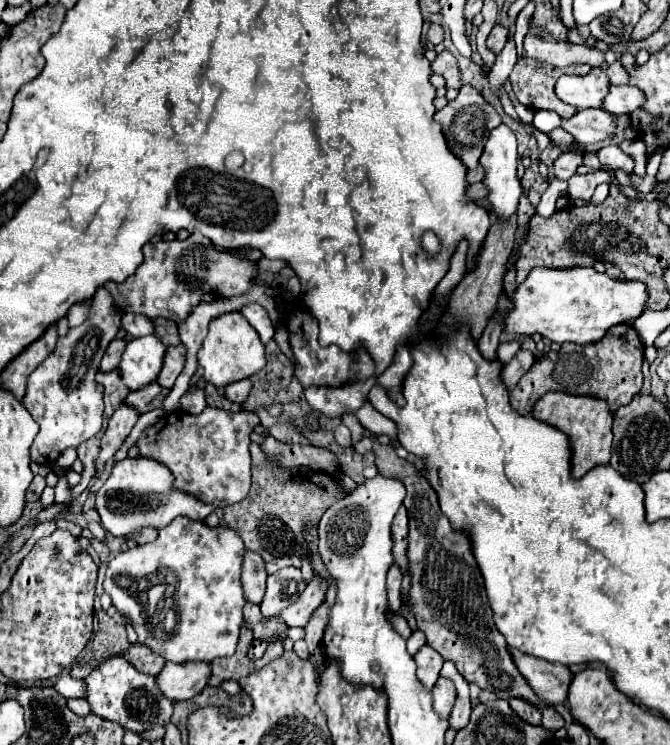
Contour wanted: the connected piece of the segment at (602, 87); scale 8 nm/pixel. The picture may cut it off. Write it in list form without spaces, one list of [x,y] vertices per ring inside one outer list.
[[[592,68],[586,76],[560,76],[556,96],[576,110],[600,108],[608,94],[608,76],[600,68]]]

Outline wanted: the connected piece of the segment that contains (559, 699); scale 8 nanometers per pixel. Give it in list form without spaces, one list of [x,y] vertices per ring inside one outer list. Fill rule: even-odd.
[[[516,648],[512,650],[512,658],[516,658],[516,668],[528,684],[532,686],[534,694],[548,702],[550,706],[554,704],[564,704],[568,696],[568,686],[572,682],[572,672],[564,664],[540,660],[536,656],[528,656]]]

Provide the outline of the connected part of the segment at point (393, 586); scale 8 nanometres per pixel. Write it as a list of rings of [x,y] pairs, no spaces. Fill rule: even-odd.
[[[392,564],[388,570],[388,580],[386,580],[388,604],[390,604],[392,612],[396,612],[400,608],[400,582],[402,582],[402,572],[396,564]]]

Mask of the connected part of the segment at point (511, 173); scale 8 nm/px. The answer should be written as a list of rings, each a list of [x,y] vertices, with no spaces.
[[[500,124],[496,126],[490,136],[488,136],[488,142],[484,146],[484,152],[480,156],[480,164],[484,166],[486,170],[486,178],[484,178],[484,184],[488,186],[488,200],[492,204],[492,216],[496,218],[504,218],[508,220],[516,208],[518,208],[518,198],[522,194],[522,188],[520,188],[520,180],[516,178],[516,158],[518,158],[518,152],[516,152],[516,136],[514,132],[506,126],[506,124]]]

